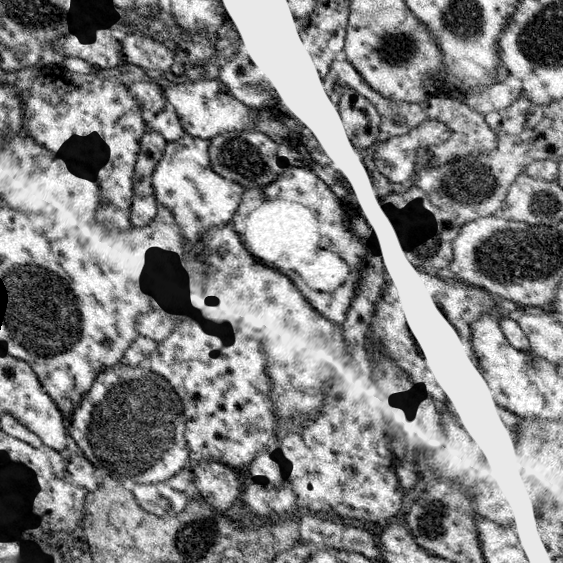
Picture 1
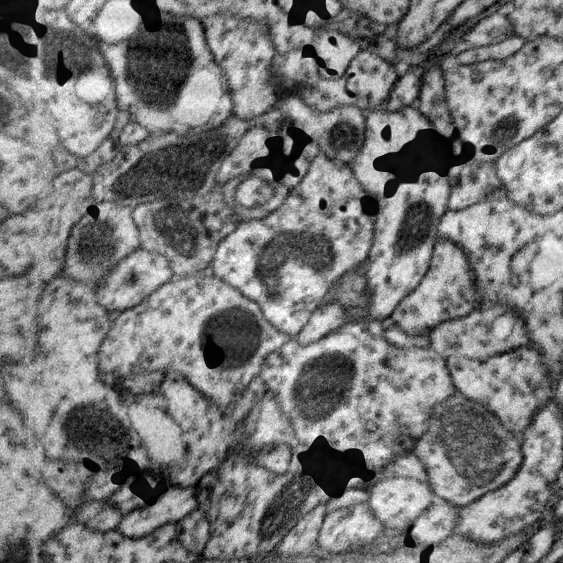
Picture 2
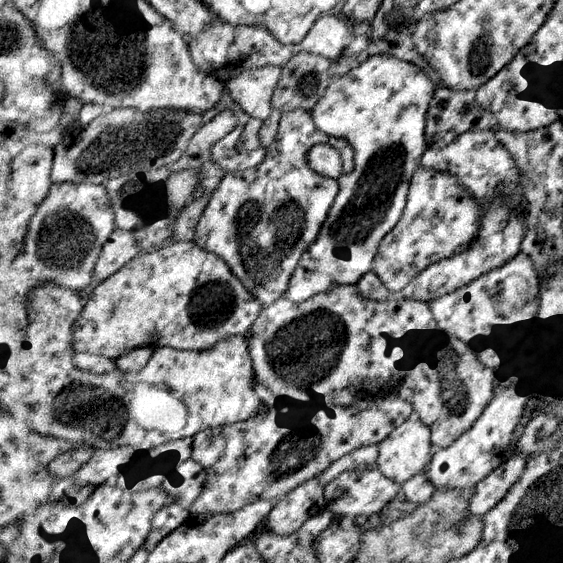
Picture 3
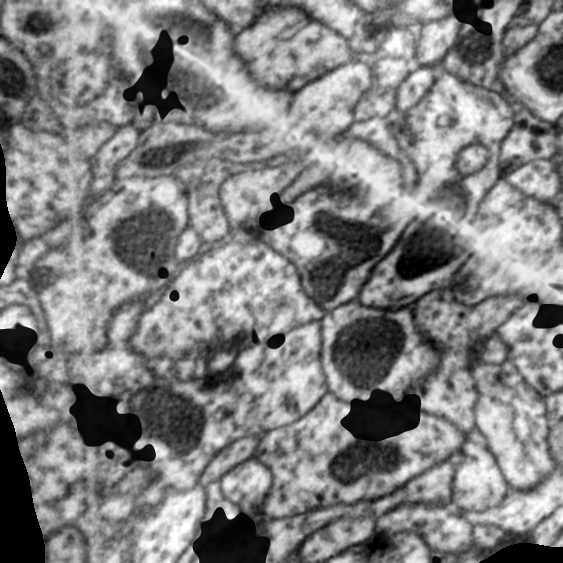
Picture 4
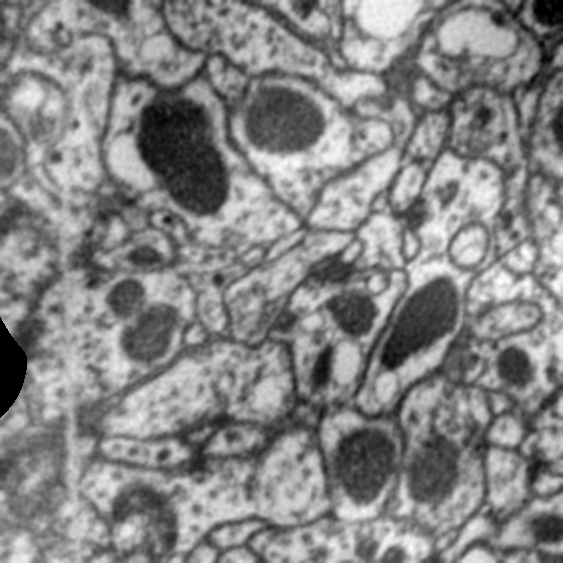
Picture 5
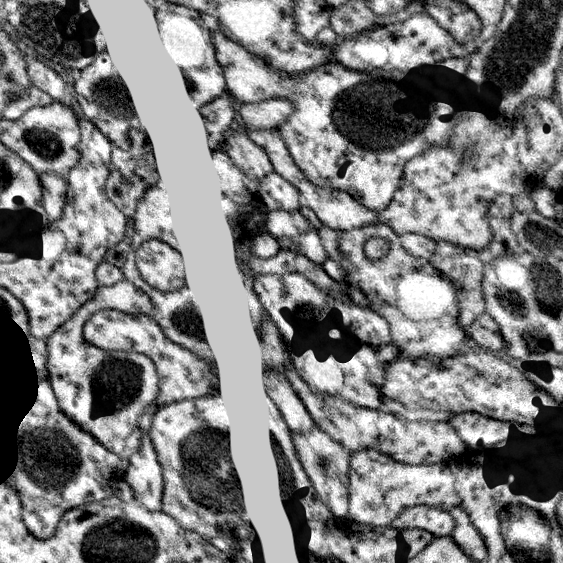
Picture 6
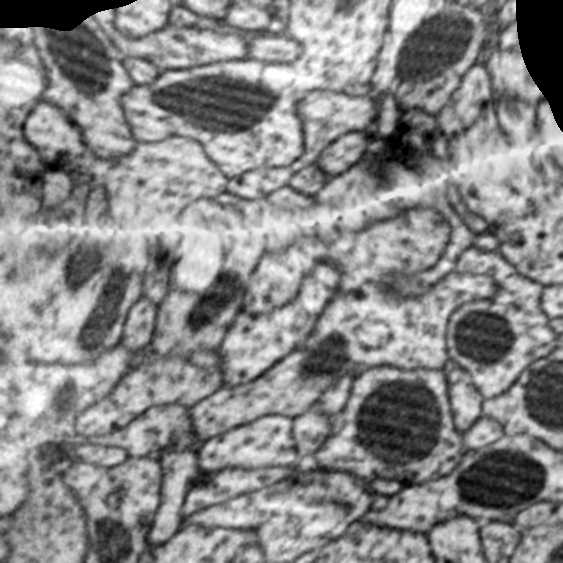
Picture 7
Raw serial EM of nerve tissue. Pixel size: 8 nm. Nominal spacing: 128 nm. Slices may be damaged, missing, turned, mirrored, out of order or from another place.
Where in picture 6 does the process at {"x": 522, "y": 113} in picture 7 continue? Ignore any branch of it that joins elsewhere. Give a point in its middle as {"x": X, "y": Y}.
{"x": 53, "y": 188}

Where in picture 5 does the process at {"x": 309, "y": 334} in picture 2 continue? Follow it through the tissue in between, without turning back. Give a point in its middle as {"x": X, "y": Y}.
{"x": 424, "y": 324}

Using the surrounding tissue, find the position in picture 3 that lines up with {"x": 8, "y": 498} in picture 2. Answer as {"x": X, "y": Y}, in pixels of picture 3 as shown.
{"x": 1, "y": 472}

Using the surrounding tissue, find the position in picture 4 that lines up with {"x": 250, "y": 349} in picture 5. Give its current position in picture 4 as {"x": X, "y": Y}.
{"x": 250, "y": 265}

